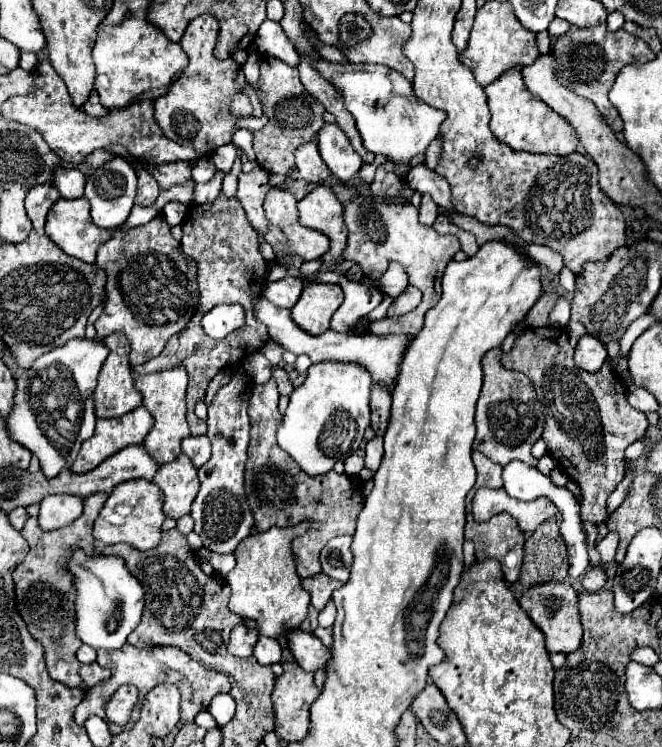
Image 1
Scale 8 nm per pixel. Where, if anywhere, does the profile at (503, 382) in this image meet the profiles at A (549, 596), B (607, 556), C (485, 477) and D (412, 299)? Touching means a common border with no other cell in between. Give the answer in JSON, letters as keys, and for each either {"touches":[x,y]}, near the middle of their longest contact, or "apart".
{"A":"apart","B":"apart","C":{"touches":[488,457]},"D":"apart"}

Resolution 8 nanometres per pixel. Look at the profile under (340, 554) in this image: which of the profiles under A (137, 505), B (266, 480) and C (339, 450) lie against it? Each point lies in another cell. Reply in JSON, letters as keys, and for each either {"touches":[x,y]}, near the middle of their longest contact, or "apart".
{"A":"apart","B":{"touches":[326,544]},"C":"apart"}

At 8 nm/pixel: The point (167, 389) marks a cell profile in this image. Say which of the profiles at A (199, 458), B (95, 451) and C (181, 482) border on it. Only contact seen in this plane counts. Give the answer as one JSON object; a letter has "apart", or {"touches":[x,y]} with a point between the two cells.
{"A":{"touches":[180,443]},"B":{"touches":[152,424]},"C":{"touches":[170,461]}}

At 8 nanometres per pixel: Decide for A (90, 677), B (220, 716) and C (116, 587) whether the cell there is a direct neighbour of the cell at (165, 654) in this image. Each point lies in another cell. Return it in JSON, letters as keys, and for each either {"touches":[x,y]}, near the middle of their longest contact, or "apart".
{"A":{"touches":[103,679]},"B":{"touches":[214,696]},"C":{"touches":[109,649]}}

